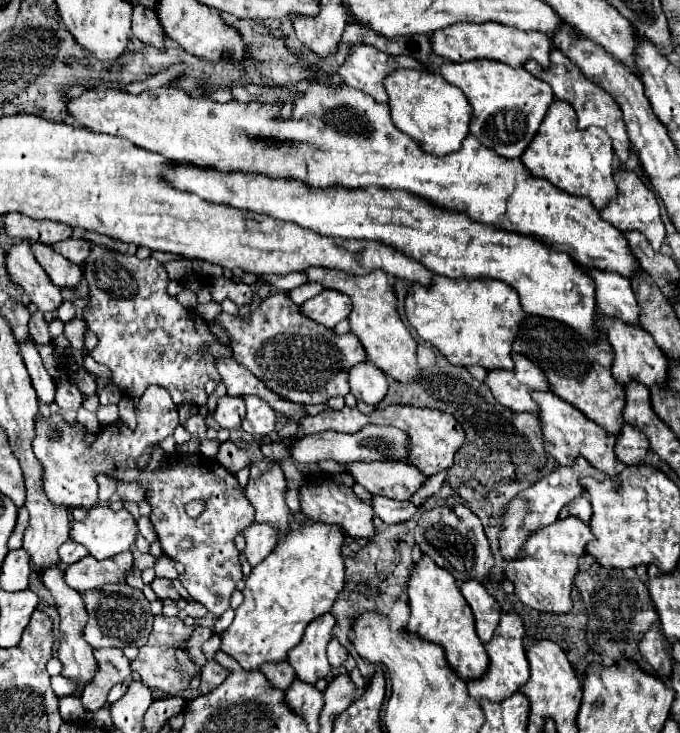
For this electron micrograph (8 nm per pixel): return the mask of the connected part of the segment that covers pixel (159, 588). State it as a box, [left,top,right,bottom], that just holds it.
[150,578,180,600]

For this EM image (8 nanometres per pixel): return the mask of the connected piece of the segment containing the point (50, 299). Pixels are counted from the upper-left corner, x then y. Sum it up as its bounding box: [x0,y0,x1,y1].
[6,242,62,312]

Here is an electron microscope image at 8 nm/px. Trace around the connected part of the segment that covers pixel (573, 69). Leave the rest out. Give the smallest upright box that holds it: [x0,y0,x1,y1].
[524,50,630,164]

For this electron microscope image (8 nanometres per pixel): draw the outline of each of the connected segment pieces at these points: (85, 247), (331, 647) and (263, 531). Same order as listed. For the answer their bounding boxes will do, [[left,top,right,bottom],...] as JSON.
[[52,238,90,266],[328,638,348,668],[244,526,278,566]]

